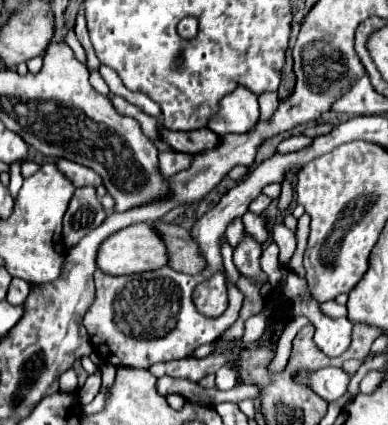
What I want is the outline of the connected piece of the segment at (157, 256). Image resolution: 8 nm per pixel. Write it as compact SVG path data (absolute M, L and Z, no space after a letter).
M136 223L110 235L100 245L98 255L96 255L96 265L102 273L108 273L108 275L128 275L128 273L142 273L142 271L158 269L166 265L166 247L162 239L158 239L158 233L152 229L150 223Z

